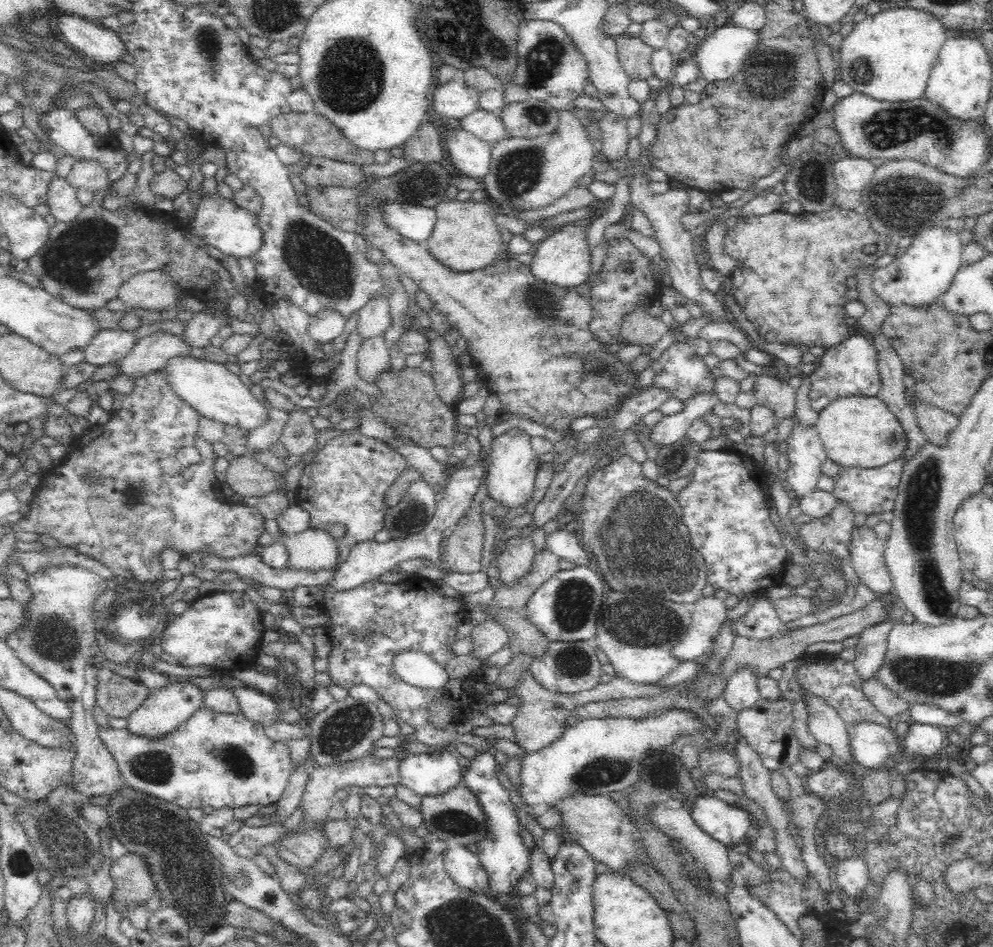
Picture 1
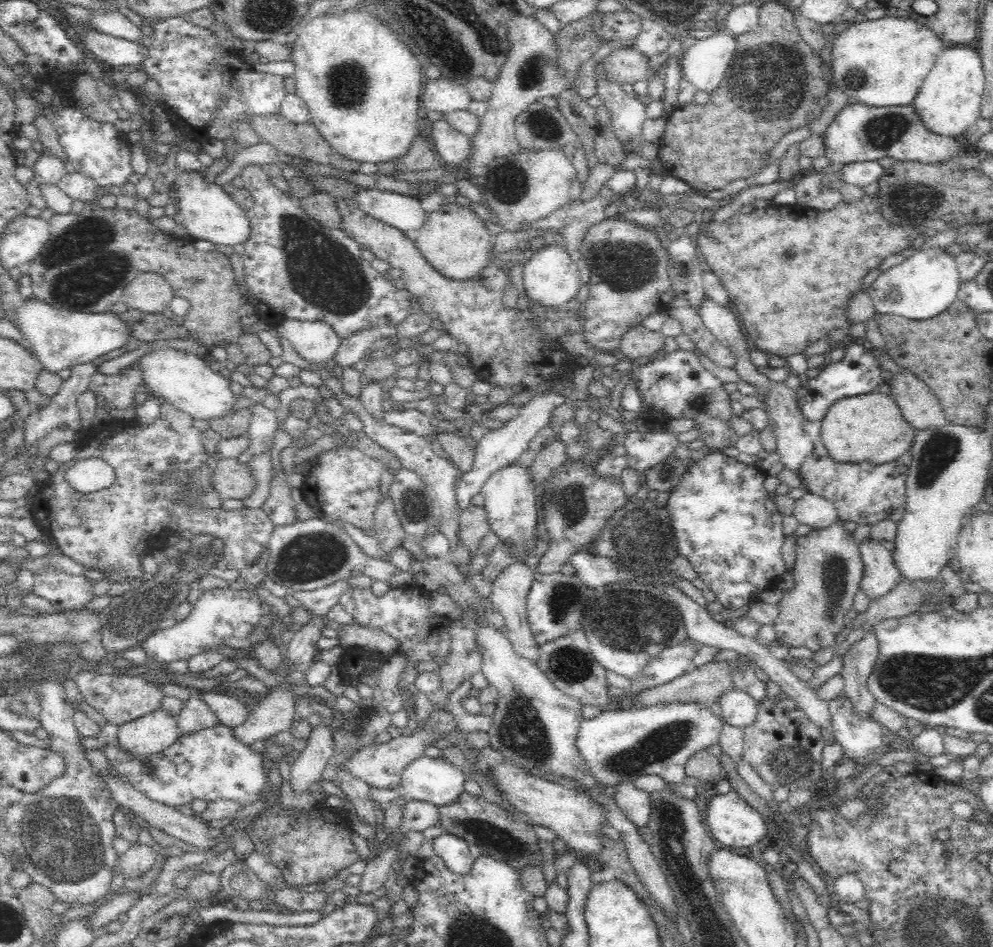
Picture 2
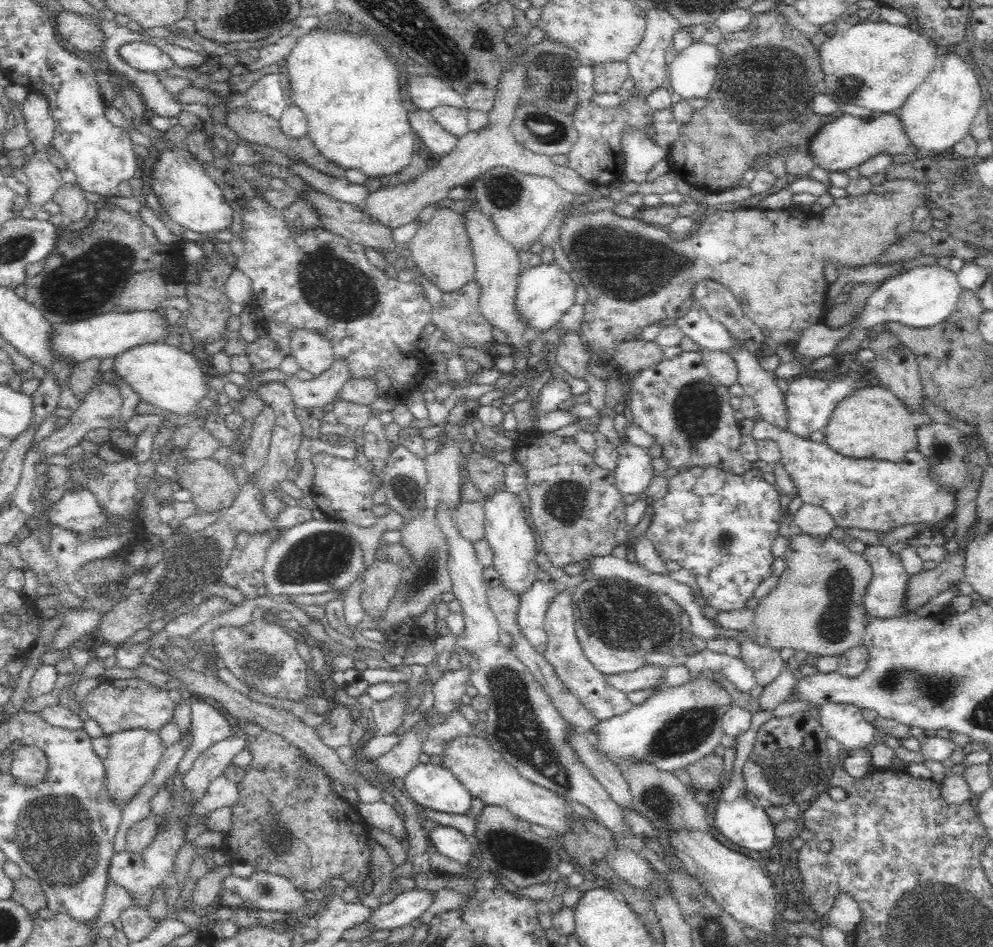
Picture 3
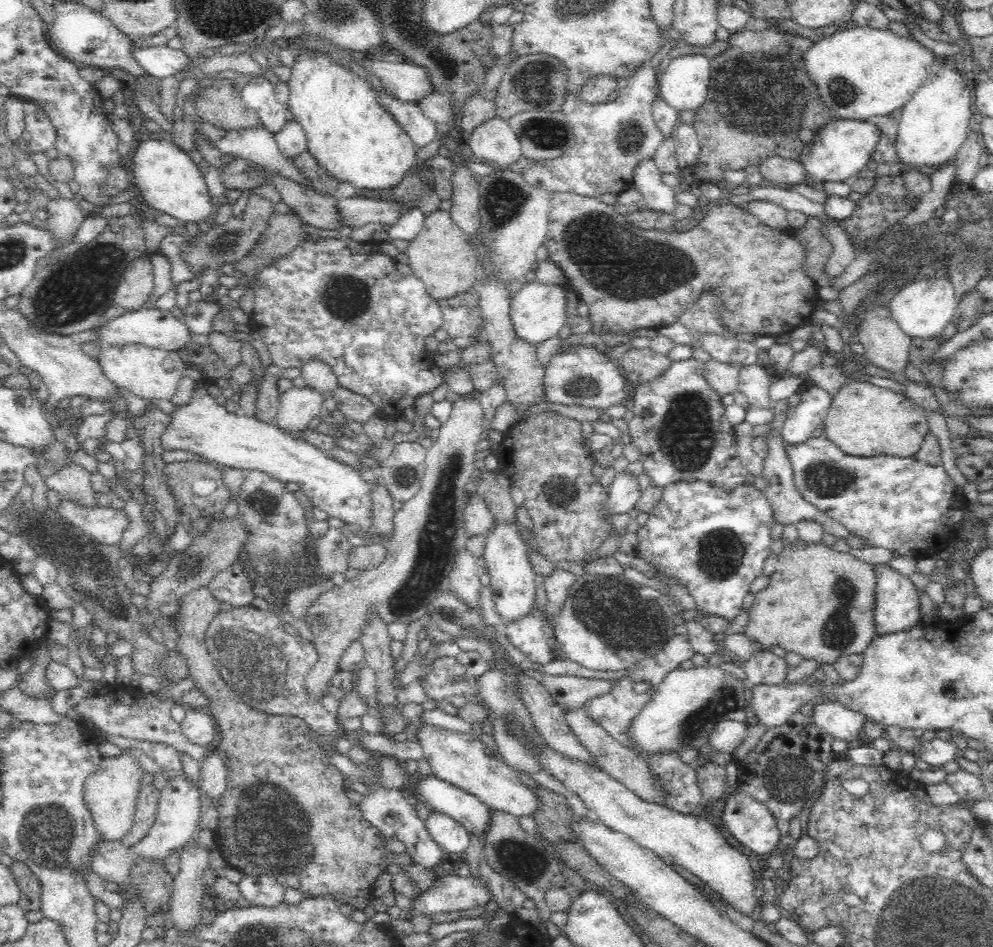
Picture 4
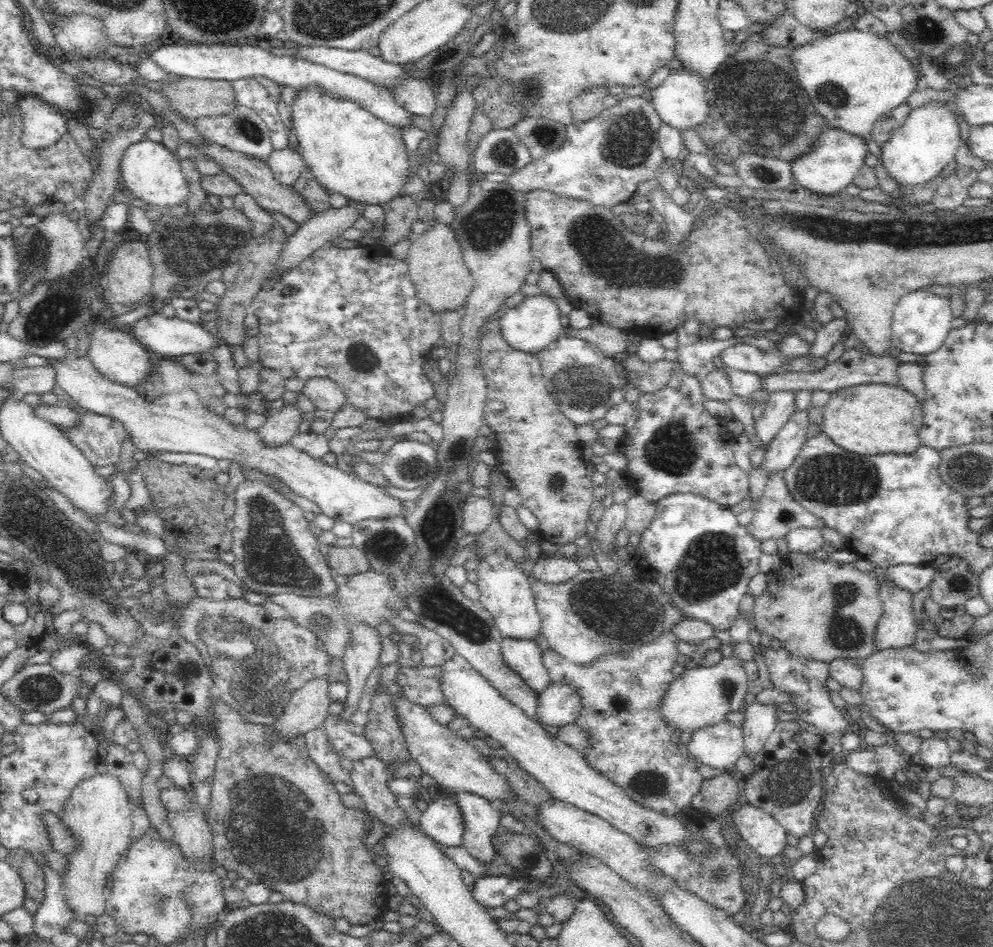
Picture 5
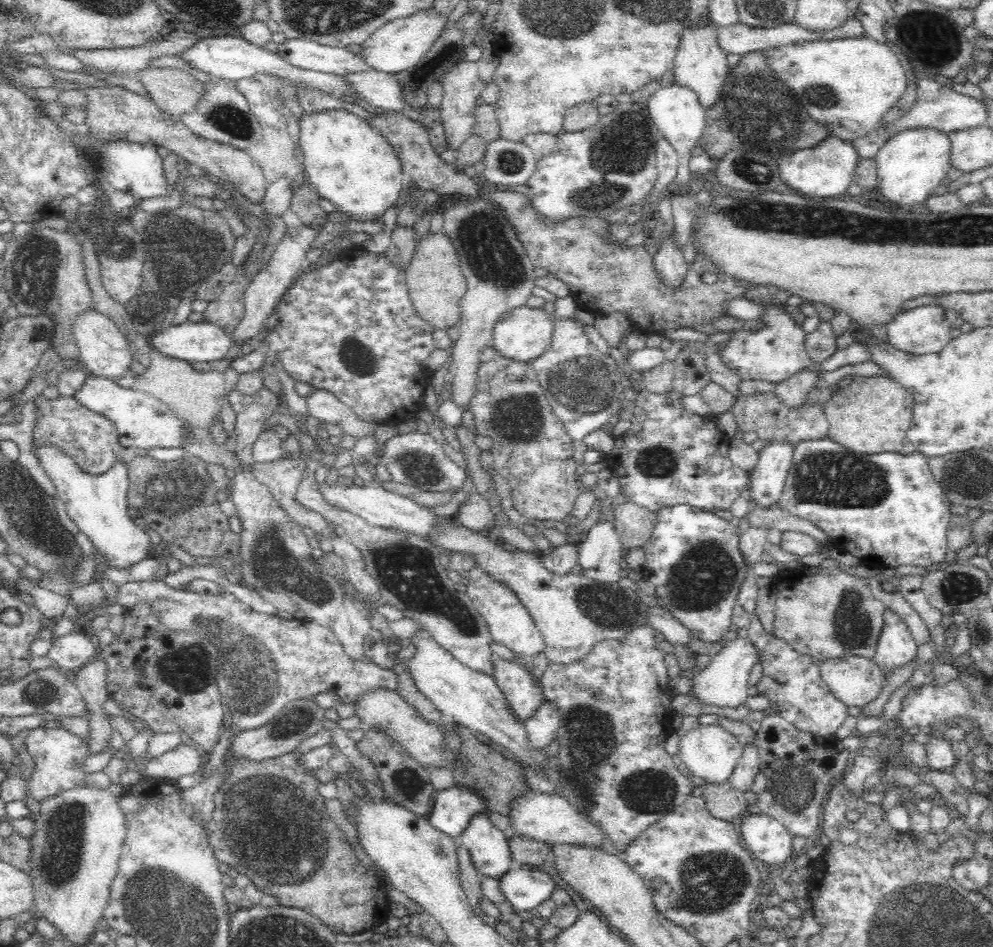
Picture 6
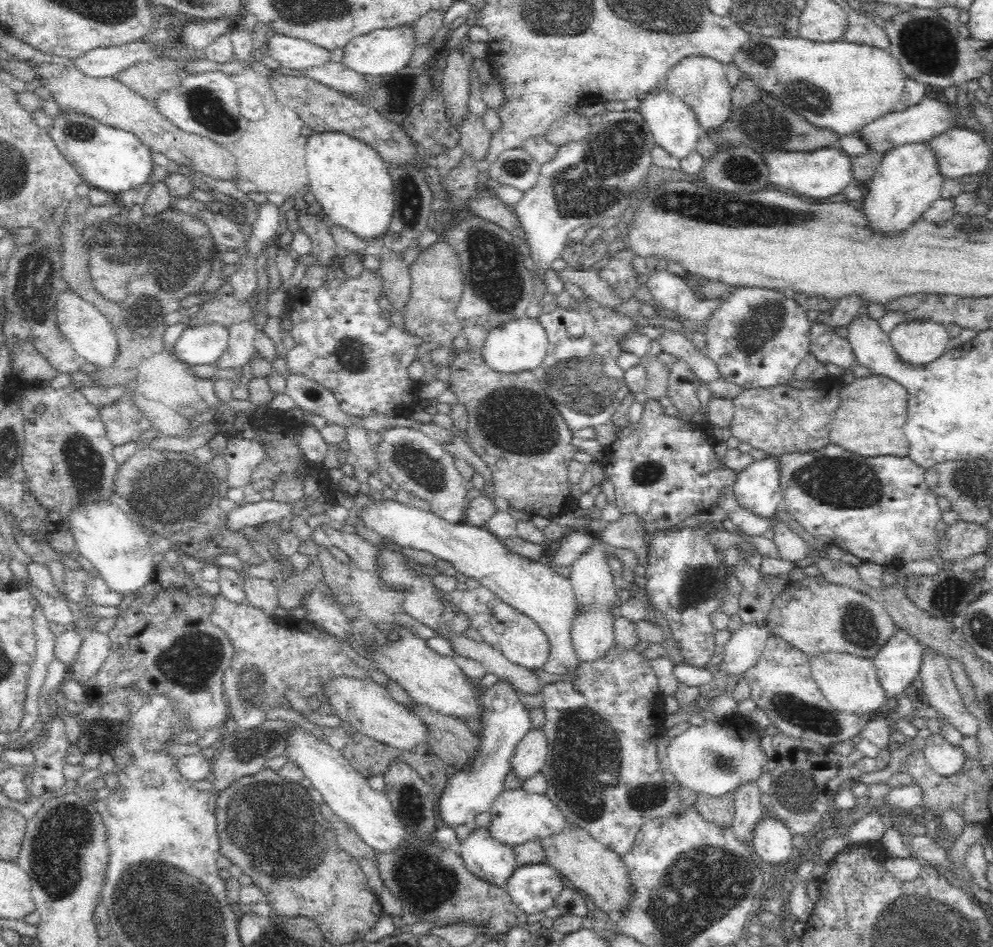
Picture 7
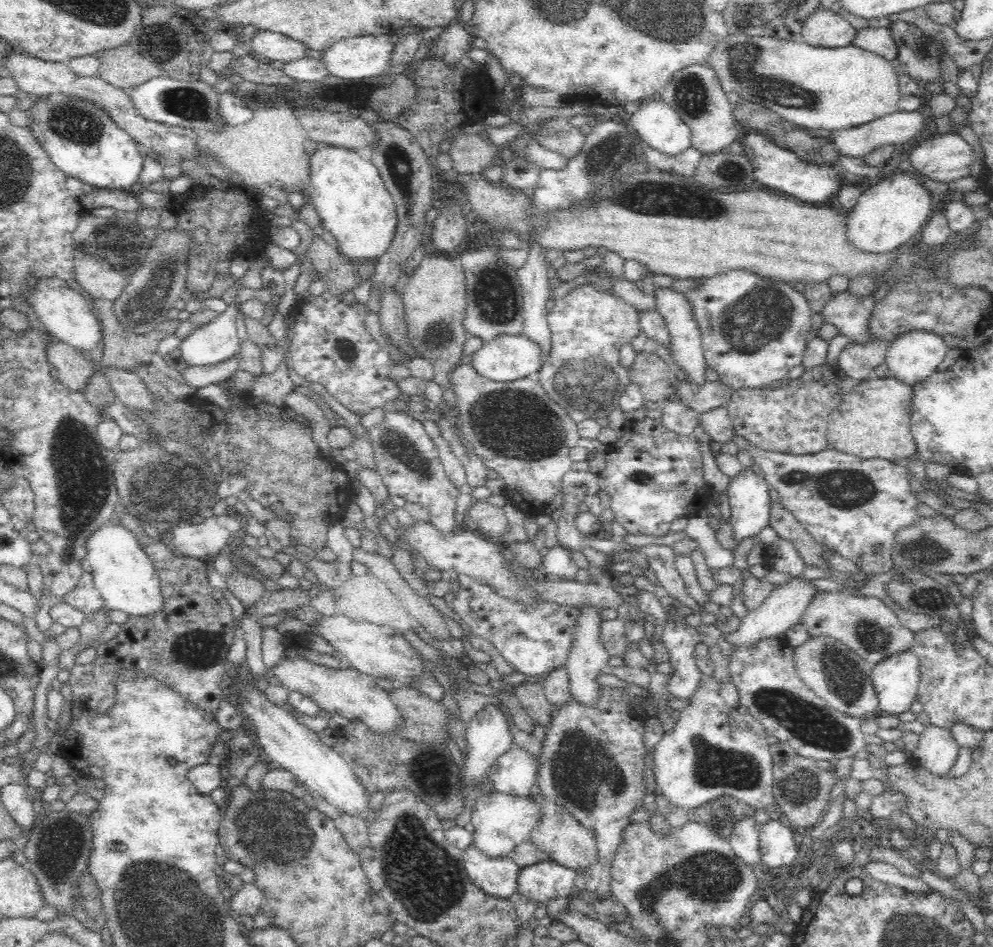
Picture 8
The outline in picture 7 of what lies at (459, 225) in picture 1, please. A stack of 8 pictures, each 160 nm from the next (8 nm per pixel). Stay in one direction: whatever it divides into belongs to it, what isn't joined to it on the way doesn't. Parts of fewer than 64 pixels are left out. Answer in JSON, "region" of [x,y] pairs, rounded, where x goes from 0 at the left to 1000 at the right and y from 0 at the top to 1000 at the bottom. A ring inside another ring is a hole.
{"region":[[[442,253],[433,260],[432,264],[423,267],[421,272],[412,281],[414,308],[409,319],[408,348],[424,361],[435,363],[435,367],[449,367],[453,374],[458,373],[457,359],[466,353],[465,343],[458,333],[461,321],[465,317],[467,291],[461,270],[447,253]]]}

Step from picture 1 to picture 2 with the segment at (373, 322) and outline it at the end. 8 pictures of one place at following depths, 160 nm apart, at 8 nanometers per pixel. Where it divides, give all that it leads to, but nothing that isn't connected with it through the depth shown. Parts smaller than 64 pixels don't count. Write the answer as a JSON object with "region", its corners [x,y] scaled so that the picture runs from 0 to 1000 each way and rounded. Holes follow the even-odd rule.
{"region":[[[391,341],[381,342],[371,348],[360,350],[359,353],[352,354],[350,358],[343,358],[336,380],[342,389],[350,389],[369,375],[380,359],[398,357],[399,351],[399,345],[395,345]]]}

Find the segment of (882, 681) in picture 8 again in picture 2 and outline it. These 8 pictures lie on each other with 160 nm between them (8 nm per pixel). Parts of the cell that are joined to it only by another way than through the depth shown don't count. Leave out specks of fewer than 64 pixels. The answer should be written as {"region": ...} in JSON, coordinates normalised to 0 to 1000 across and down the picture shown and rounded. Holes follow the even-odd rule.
{"region":[[[876,566],[868,569],[863,576],[867,583],[868,596],[871,597],[867,612],[867,623],[877,634],[890,630],[902,617],[909,612],[906,608],[906,603],[900,598],[898,584],[890,579],[885,571],[878,570]]]}

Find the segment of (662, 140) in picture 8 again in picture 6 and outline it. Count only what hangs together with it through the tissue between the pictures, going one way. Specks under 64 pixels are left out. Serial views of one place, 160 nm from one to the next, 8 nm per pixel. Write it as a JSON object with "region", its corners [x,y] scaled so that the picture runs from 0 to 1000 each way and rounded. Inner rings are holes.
{"region":[[[679,87],[667,90],[654,101],[654,106],[650,111],[663,138],[667,140],[667,145],[675,151],[681,164],[683,164],[684,175],[681,192],[686,197],[689,197],[695,190],[694,172],[697,167],[697,158],[703,153],[709,139],[712,118],[709,117],[704,106],[694,93],[683,91]]]}

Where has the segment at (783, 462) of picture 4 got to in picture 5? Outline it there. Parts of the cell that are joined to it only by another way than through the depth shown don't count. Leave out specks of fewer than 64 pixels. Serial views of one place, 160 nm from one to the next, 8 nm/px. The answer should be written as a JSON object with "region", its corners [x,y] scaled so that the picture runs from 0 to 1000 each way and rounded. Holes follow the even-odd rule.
{"region":[[[789,412],[775,415],[774,424],[769,429],[767,438],[760,444],[760,458],[767,472],[796,444],[803,435],[802,415],[799,412]],[[789,501],[775,503],[772,505],[769,522],[765,528],[764,536],[753,547],[750,547],[750,556],[756,568],[767,573],[769,570],[784,570],[791,568],[792,564],[800,558],[824,558],[832,556],[826,549],[822,548],[813,539],[808,536],[808,533],[802,532],[800,527],[795,524],[792,517]]]}

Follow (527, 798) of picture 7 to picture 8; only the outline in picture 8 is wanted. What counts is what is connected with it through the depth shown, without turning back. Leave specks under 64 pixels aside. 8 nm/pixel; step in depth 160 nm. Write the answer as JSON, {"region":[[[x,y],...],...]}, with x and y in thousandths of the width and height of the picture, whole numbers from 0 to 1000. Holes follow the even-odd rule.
{"region":[[[486,834],[473,855],[473,869],[477,872],[475,891],[493,908],[512,905],[523,891],[532,887],[534,875],[543,865],[541,851],[531,842],[512,841],[505,836]]]}

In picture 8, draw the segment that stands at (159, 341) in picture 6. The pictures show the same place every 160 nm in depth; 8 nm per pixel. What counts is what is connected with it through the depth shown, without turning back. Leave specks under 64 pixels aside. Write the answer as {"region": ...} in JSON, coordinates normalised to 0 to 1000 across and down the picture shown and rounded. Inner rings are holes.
{"region":[[[229,321],[226,329],[183,359],[179,367],[188,385],[215,388],[232,380],[242,370],[237,340],[240,327],[240,322]]]}

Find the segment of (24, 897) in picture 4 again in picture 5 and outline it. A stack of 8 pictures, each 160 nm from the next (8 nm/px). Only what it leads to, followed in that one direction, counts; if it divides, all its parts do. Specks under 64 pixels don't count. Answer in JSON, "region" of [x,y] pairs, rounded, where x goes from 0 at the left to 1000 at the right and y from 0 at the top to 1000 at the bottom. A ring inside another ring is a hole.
{"region":[[[26,895],[10,897],[5,909],[20,922],[26,938],[23,959],[33,966],[45,950],[46,929],[42,912]]]}

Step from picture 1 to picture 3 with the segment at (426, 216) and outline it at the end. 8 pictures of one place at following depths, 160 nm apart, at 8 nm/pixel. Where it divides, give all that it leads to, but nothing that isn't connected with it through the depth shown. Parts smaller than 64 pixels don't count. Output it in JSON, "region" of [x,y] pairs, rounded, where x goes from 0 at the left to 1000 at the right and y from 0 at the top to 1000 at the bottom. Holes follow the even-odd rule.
{"region":[[[300,171],[291,177],[317,202],[330,205],[343,213],[356,215],[363,221],[366,219],[366,213],[374,205],[373,201],[366,194],[354,194],[348,187],[336,187],[321,182],[307,172]]]}

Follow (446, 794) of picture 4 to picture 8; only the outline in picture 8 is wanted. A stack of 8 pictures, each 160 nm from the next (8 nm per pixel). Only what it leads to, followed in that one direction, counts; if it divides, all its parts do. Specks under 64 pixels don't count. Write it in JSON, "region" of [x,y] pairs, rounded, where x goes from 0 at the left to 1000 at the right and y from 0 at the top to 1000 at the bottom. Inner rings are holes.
{"region":[[[473,891],[469,898],[465,898],[465,912],[471,928],[487,944],[502,950],[519,949],[525,917],[516,907],[493,908]]]}

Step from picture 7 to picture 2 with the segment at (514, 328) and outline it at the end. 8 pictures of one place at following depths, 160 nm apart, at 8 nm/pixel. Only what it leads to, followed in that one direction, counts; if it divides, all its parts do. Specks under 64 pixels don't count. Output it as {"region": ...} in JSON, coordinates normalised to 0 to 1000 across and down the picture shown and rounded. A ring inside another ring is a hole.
{"region":[[[554,254],[547,262],[533,266],[528,281],[528,302],[534,319],[544,324],[566,324],[581,312],[585,301],[585,289],[568,260]]]}

